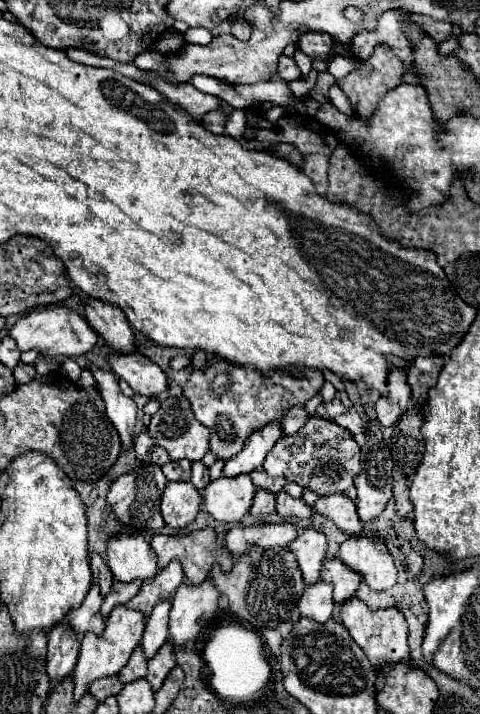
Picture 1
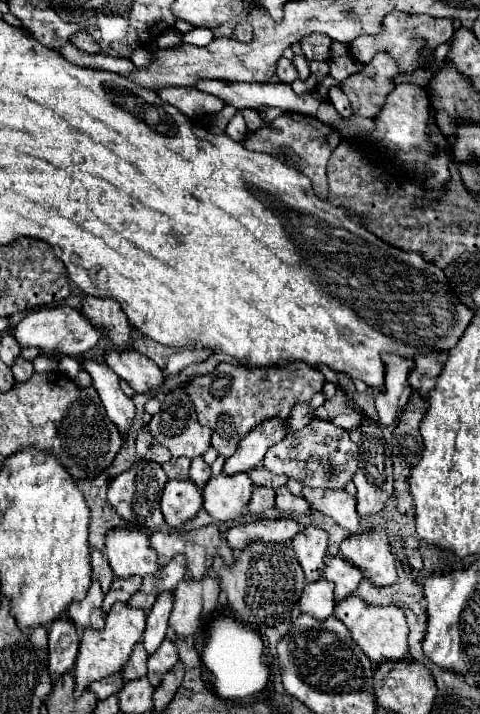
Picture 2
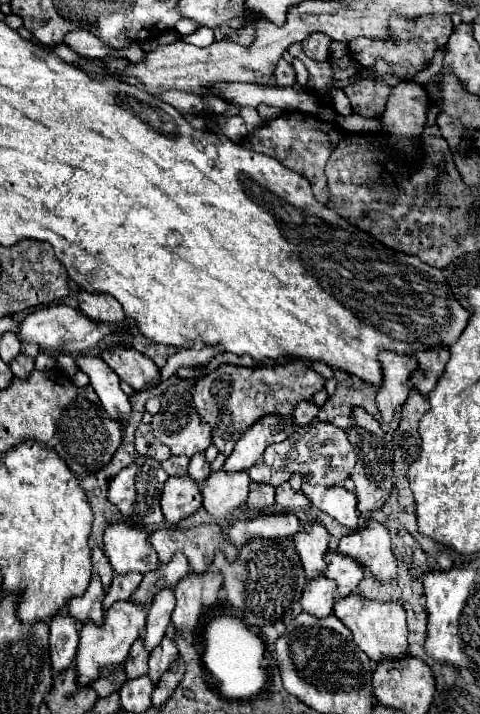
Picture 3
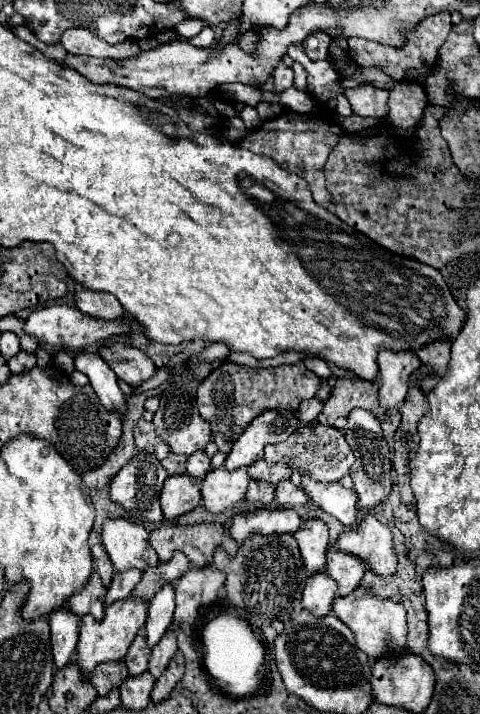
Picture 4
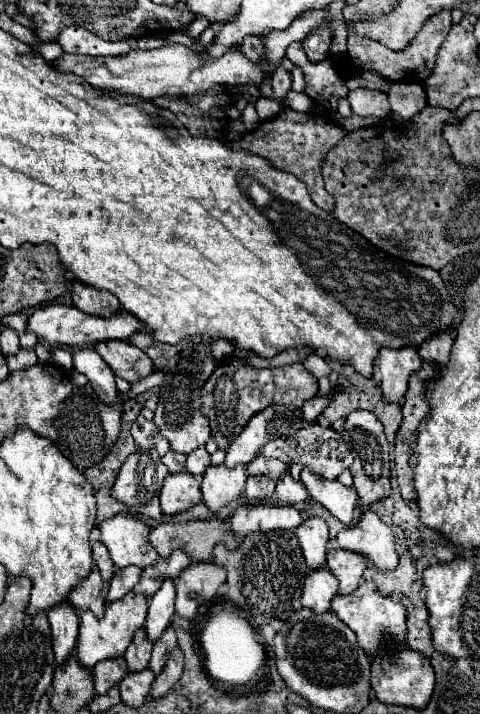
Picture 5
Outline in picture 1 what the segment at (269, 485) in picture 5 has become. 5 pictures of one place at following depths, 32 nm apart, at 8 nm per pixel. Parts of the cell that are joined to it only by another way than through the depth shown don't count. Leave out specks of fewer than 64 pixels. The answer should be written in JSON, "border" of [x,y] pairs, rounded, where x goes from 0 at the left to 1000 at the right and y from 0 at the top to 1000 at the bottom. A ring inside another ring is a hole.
{"border":[[[538,686],[529,695],[529,706],[521,711],[525,725],[533,725],[538,731],[550,731],[571,717],[575,717],[575,697],[554,686]]]}

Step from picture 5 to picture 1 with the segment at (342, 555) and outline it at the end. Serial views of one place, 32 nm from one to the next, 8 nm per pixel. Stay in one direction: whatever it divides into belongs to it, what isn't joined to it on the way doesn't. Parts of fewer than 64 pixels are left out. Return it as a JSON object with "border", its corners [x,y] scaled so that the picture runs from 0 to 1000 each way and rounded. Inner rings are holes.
{"border":[[[708,782],[675,784],[667,812],[696,818],[696,846],[717,846],[721,840],[729,840],[750,821],[750,807],[717,793]]]}

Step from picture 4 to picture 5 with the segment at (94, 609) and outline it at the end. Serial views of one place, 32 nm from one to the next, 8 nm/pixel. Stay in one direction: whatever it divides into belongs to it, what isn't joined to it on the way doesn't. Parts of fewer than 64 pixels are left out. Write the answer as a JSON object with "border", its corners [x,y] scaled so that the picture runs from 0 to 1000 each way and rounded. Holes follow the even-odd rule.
{"border":[[[192,798],[188,807],[146,829],[142,846],[167,860],[188,854],[200,866],[213,866],[217,849],[221,849],[221,840],[217,840],[221,832],[225,832],[225,818],[213,815],[204,798]]]}

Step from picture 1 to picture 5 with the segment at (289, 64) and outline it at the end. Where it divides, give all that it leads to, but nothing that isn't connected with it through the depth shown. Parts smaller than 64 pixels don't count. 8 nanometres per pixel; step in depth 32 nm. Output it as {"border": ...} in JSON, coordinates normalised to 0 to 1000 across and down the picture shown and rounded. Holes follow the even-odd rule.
{"border":[[[583,90],[579,95],[575,95],[575,101],[567,104],[567,126],[571,126],[571,140],[588,140],[592,137],[592,132],[604,126],[604,120],[608,120],[608,104]]]}

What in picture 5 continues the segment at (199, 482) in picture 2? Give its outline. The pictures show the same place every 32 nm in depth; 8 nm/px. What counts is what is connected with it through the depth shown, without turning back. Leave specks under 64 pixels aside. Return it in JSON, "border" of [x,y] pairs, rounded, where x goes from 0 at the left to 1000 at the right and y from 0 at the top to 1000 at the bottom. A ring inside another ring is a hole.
{"border":[[[425,625],[408,627],[404,633],[392,636],[392,644],[388,644],[388,658],[396,664],[404,664],[408,669],[421,669],[421,661],[429,661],[429,655],[438,653],[438,636],[429,633]]]}

